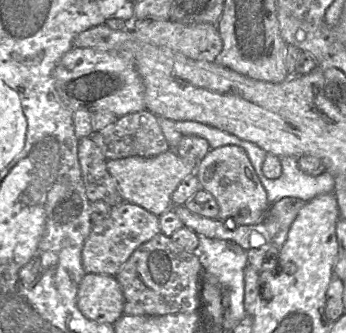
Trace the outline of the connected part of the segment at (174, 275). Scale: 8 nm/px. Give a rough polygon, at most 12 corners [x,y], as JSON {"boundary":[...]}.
{"boundary":[[161,232],[115,275],[125,315],[203,310],[197,252]]}

